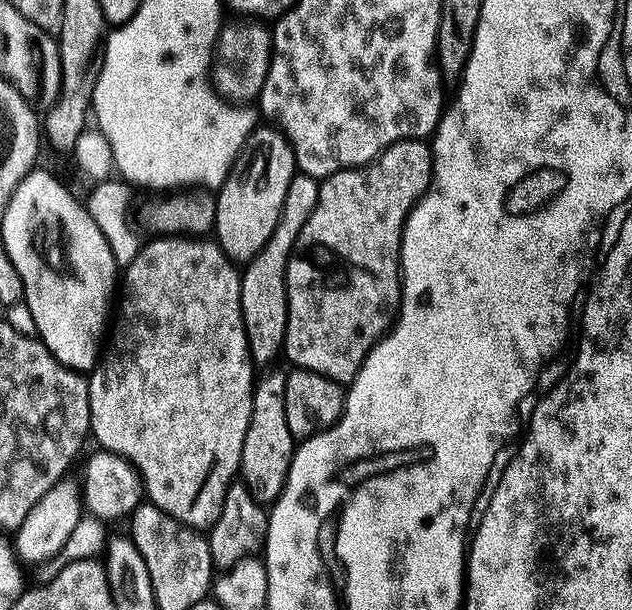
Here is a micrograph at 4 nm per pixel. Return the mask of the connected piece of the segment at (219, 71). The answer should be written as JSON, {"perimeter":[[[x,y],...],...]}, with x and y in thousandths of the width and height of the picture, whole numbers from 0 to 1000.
{"perimeter":[[[413,34],[369,36],[375,38],[358,36],[343,59],[334,128],[350,161],[370,172],[388,172],[411,157],[416,133],[422,133],[422,113],[432,92],[432,52]]]}

